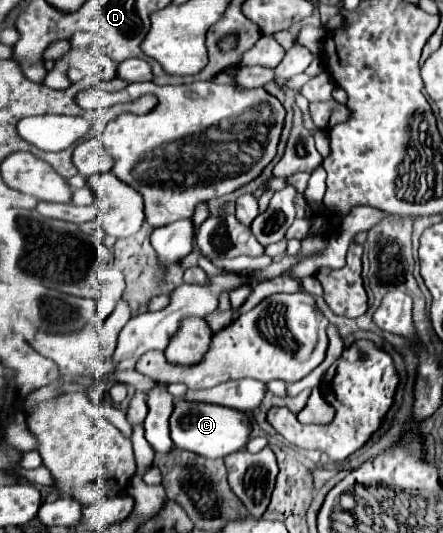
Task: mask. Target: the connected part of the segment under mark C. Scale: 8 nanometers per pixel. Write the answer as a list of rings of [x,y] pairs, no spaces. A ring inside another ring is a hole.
[[[188,400],[174,402],[174,412],[170,416],[170,436],[178,448],[196,452],[206,458],[224,458],[226,454],[244,448],[250,432],[250,416],[240,410],[224,408],[220,404],[188,404]]]

